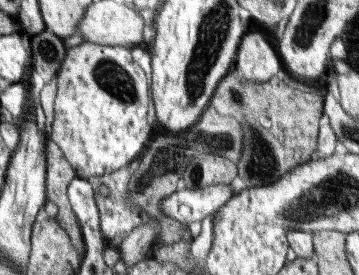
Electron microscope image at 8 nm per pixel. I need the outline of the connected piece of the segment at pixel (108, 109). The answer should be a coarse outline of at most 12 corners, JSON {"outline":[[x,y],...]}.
{"outline":[[83,42],[57,71],[51,138],[83,179],[139,159],[149,78]]}

